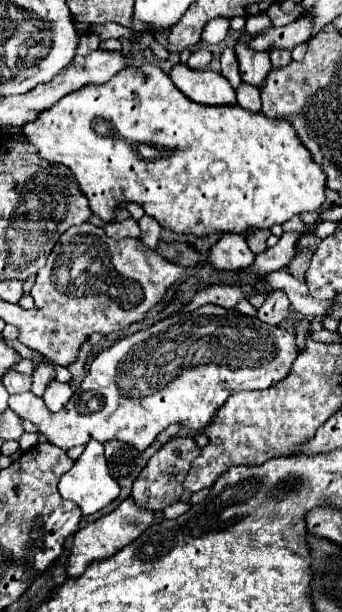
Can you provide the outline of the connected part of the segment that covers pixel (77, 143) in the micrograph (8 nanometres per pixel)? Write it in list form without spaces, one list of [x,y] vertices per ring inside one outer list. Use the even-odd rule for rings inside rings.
[[[143,65],[141,69],[137,67],[127,67],[119,71],[111,81],[103,85],[85,85],[75,93],[69,93],[69,97],[63,97],[53,105],[53,109],[47,109],[37,117],[35,123],[29,123],[23,127],[25,135],[29,137],[29,143],[33,143],[39,149],[39,157],[49,161],[49,163],[59,163],[69,167],[73,179],[79,183],[81,193],[89,201],[89,209],[99,215],[105,223],[111,223],[115,219],[115,209],[121,207],[117,203],[137,203],[143,207],[145,215],[153,217],[161,227],[171,229],[175,233],[183,235],[195,235],[195,237],[207,237],[213,233],[237,233],[237,235],[247,235],[249,231],[257,229],[271,229],[273,225],[281,225],[293,215],[301,215],[305,211],[317,211],[323,201],[325,201],[325,173],[321,173],[321,167],[313,163],[309,157],[309,151],[297,141],[297,133],[293,133],[293,127],[287,125],[283,119],[269,119],[263,113],[249,113],[241,109],[239,105],[233,107],[209,107],[209,105],[197,105],[195,101],[189,101],[165,75],[157,65]],[[139,145],[151,145],[159,151],[157,159],[143,159],[139,155]]]

